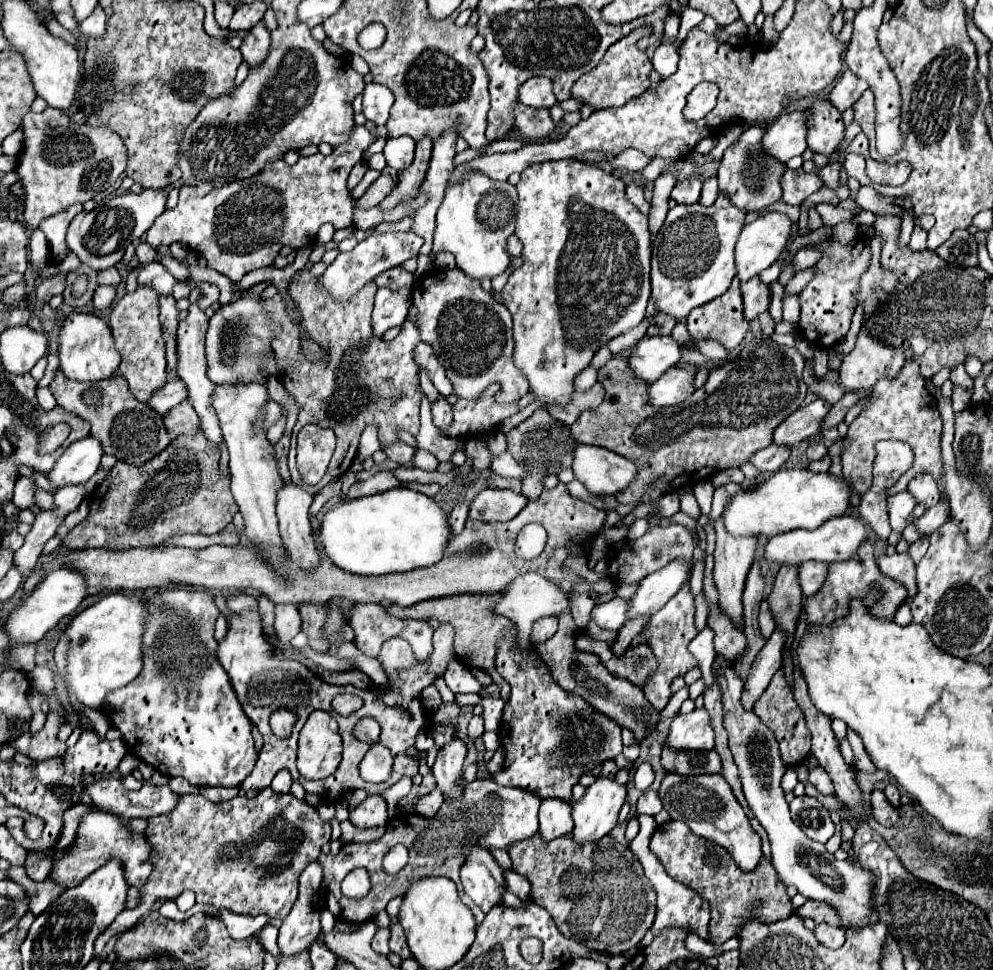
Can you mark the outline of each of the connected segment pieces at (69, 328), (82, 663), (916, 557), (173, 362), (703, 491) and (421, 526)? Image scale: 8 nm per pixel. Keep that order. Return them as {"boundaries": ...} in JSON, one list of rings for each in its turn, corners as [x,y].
{"boundaries":[[[[71,312],[61,326],[59,334],[59,360],[61,360],[61,372],[69,380],[103,380],[111,378],[115,370],[119,368],[121,354],[115,348],[111,328],[107,322],[95,314],[89,312]]],[[[111,592],[103,598],[99,598],[93,606],[79,612],[63,630],[69,648],[67,648],[67,692],[75,694],[79,702],[91,708],[101,708],[101,702],[109,690],[117,690],[127,686],[131,680],[137,678],[141,672],[141,636],[143,636],[143,620],[145,620],[145,606],[143,600],[137,596],[127,596],[125,592]]],[[[923,536],[923,538],[919,538],[917,542],[913,542],[911,546],[909,546],[909,556],[911,556],[911,560],[917,564],[923,556],[925,556],[925,552],[927,552],[927,548],[929,548],[929,538],[927,536]]],[[[159,294],[159,318],[161,318],[161,328],[163,328],[163,338],[165,338],[165,346],[167,346],[167,370],[175,372],[177,366],[177,352],[175,352],[175,334],[177,334],[177,324],[179,324],[179,310],[175,306],[175,298],[169,296],[165,298],[165,294]]],[[[710,481],[697,482],[693,486],[694,496],[700,506],[701,513],[709,516],[711,512],[712,499],[715,491],[715,487]]],[[[393,488],[389,492],[335,504],[325,514],[319,536],[323,550],[337,568],[359,576],[379,576],[409,572],[439,562],[451,532],[443,510],[433,498],[411,488]]]]}

